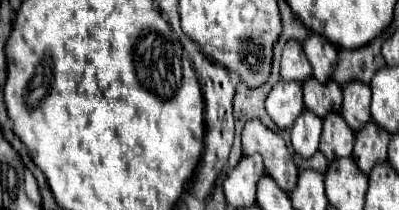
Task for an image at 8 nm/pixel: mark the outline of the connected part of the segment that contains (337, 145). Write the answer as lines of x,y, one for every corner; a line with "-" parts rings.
329,113
327,117
323,117
319,151
329,161
333,161
335,157
351,157
353,141
355,141
355,133
353,129
349,129
349,125
343,121
339,113

